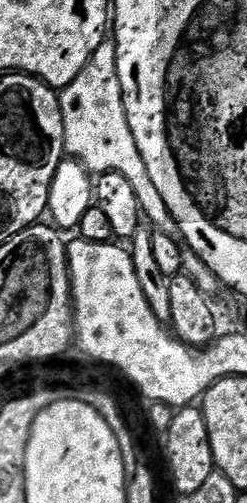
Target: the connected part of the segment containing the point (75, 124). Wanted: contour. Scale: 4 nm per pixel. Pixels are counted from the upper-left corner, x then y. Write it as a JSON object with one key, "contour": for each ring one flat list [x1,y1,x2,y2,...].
{"contour":[[105,41,98,45,98,49,94,49,90,56,90,61,86,61,82,73,78,73,78,77,74,77,70,85,62,88,59,96,65,152,93,176,109,175,113,171,126,177,126,181,134,185,141,212,151,226,157,232,177,240,180,236,177,222,162,201,162,193,154,189,150,173,146,173,146,161,142,161,142,153,138,153,138,145,126,117,122,81,118,81,118,53,115,42]]}

